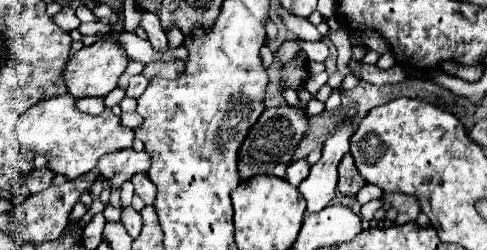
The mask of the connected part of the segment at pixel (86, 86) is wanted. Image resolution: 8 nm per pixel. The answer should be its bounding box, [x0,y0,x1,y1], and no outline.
[64,40,128,98]

